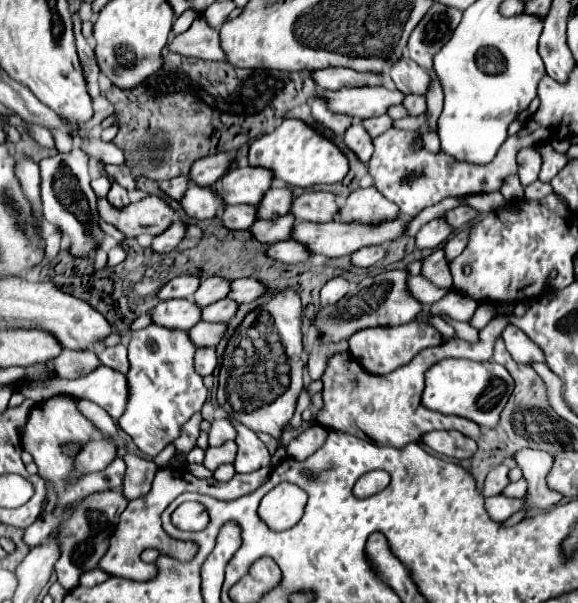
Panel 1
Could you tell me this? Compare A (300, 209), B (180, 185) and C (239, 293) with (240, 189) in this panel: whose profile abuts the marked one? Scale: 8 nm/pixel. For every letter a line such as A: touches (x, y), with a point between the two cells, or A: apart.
A: apart
B: apart
C: apart

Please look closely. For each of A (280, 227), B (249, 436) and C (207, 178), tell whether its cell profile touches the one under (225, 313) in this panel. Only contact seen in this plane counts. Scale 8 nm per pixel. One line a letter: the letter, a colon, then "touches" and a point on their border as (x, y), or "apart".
A: apart
B: apart
C: apart

